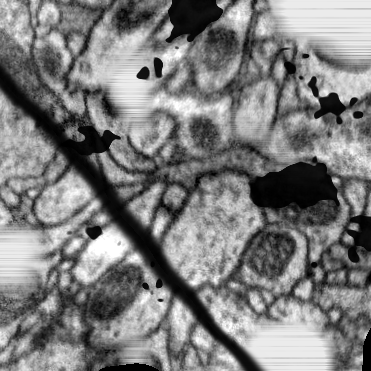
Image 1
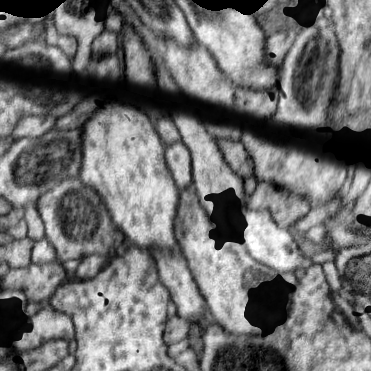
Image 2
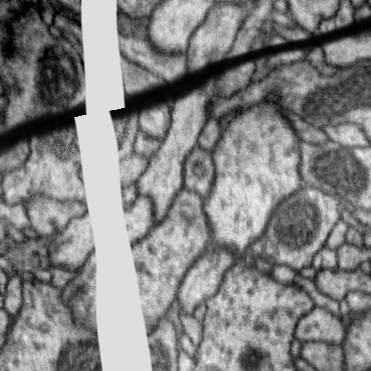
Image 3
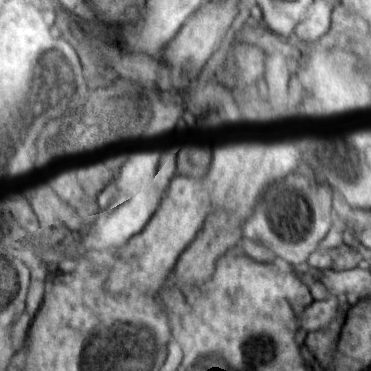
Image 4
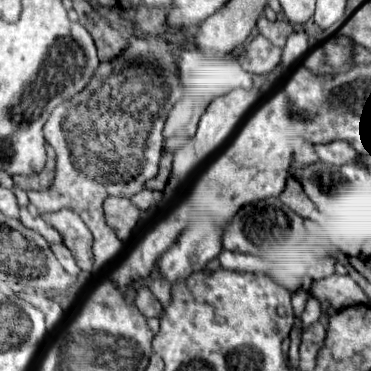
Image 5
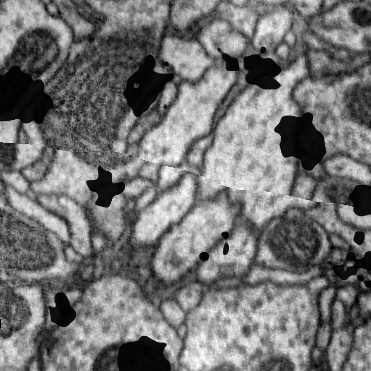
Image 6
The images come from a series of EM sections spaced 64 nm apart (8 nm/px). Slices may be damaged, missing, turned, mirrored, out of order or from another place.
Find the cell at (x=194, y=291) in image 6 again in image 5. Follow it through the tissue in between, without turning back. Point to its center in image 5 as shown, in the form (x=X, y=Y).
(x=160, y=288)

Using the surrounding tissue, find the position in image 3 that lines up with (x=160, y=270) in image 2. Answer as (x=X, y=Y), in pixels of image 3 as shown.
(x=214, y=281)

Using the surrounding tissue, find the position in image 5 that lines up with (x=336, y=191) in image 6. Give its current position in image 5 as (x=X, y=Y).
(x=337, y=182)

